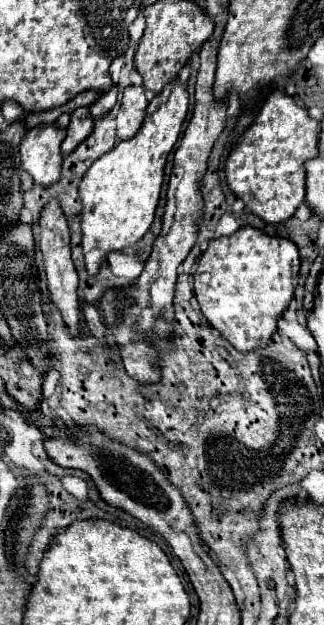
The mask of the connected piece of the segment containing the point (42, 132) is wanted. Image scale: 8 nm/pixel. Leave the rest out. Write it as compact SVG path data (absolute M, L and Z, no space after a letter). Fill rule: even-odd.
M55 123L37 125L25 135L25 139L21 143L21 165L35 179L35 183L51 185L59 179L61 161L63 161L63 155L61 155L61 141L63 139L65 139L65 129L59 129Z

